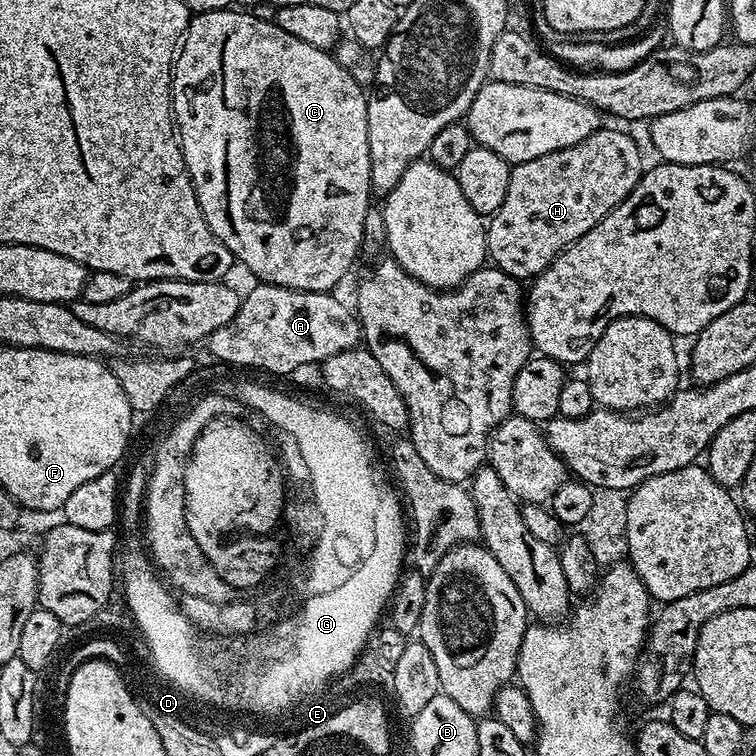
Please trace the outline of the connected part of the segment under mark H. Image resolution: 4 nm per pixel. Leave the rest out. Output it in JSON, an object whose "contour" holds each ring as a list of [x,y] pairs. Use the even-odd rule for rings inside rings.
{"contour":[[[601,126],[582,142],[530,162],[511,165],[510,186],[502,206],[486,224],[491,263],[521,282],[545,272],[554,258],[586,230],[594,230],[638,186],[646,171],[644,156],[632,136]]]}

